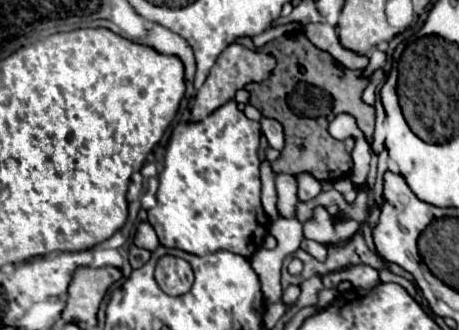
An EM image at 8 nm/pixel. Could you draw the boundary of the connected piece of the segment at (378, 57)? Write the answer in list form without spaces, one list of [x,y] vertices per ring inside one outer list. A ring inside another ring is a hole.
[[[375,49],[375,51],[369,55],[369,65],[367,65],[367,69],[365,69],[365,75],[375,73],[379,67],[383,67],[385,65],[386,60],[387,55],[383,51]]]

